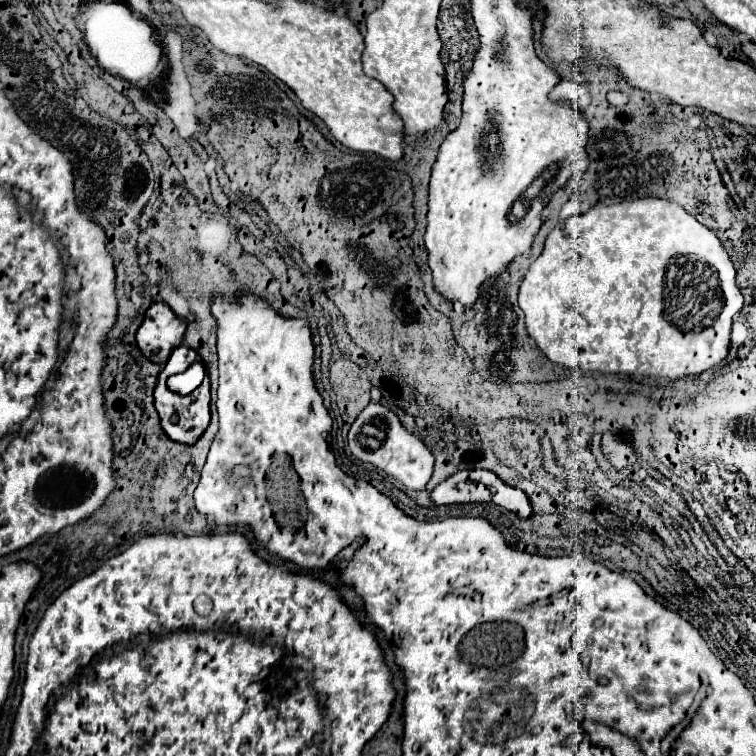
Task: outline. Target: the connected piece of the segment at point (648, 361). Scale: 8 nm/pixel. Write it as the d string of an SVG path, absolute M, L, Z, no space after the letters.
M640 198L632 202L622 202L614 206L594 206L584 214L576 214L566 222L560 222L546 238L542 254L534 260L530 270L526 272L518 302L526 314L526 330L528 336L536 342L536 346L556 364L576 368L580 372L600 372L600 374L626 374L626 376L650 376L664 380L682 380L694 378L704 370L720 364L728 356L730 348L730 326L732 318L742 310L742 294L736 286L734 278L736 270L732 260L716 234L702 226L692 214L688 214L680 204L666 202L660 198Z

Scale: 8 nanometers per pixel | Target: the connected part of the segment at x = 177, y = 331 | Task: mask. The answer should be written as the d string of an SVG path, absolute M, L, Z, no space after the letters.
M154 302L144 316L136 332L136 344L140 352L156 362L164 364L174 348L180 346L184 338L184 322L164 302Z

